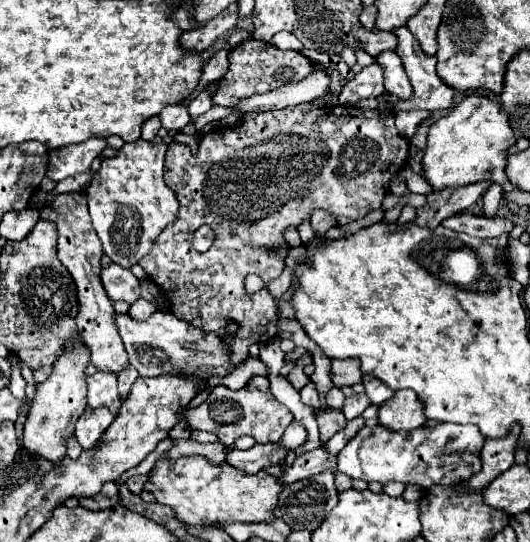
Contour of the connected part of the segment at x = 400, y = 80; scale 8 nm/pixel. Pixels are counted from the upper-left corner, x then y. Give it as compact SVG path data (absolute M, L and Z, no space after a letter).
M382 51L380 55L376 55L376 63L384 69L384 87L386 87L386 91L390 91L398 99L410 97L410 93L412 93L410 79L404 71L402 59L394 51Z

